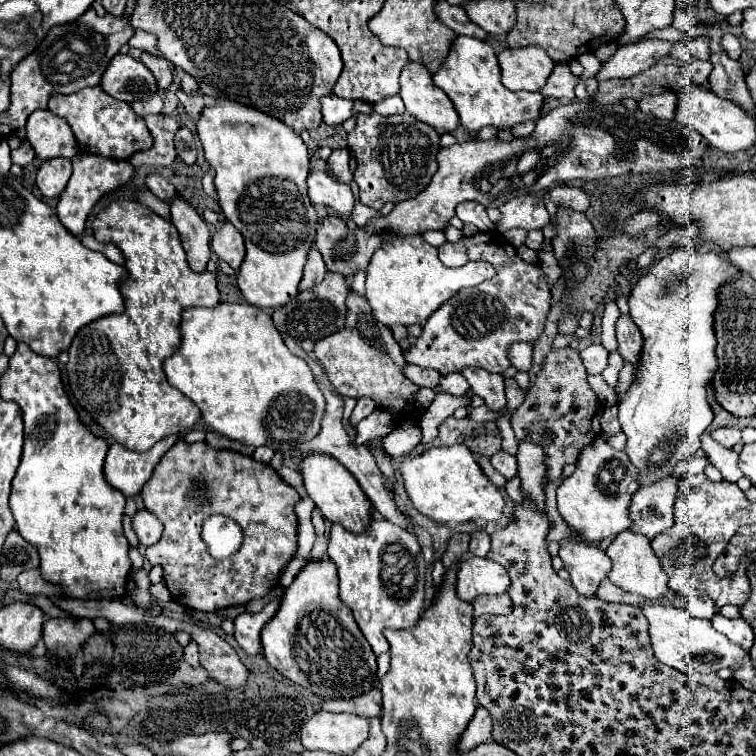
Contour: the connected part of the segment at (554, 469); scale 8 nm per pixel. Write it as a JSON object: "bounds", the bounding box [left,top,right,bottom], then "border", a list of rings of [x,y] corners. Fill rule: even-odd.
{"bounds":[510,348,604,480],"border":[[[562,348],[550,350],[536,376],[536,382],[526,392],[526,400],[518,406],[510,418],[518,440],[534,440],[546,450],[548,478],[558,480],[562,476],[564,464],[574,464],[580,450],[594,442],[600,434],[600,418],[604,406],[590,390],[586,380],[584,364],[576,350]]]}

